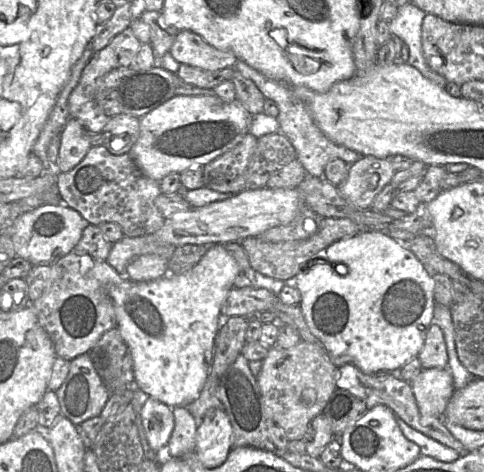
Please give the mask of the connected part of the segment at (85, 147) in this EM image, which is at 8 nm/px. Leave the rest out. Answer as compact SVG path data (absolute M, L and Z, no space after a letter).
M70 117L60 132L57 173L68 172L77 166L91 148L90 134L75 118Z

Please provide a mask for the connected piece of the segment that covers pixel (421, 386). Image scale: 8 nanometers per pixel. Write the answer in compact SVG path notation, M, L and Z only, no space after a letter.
M447 368L423 369L409 382L421 415L443 417L455 390L453 378Z

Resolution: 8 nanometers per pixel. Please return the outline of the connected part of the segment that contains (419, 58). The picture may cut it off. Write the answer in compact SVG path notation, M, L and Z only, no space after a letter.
M412 3L398 8L398 14L389 22L389 27L391 35L399 37L408 46L407 63L418 69L430 81L445 88L447 80L429 68L423 55L422 23L427 13Z

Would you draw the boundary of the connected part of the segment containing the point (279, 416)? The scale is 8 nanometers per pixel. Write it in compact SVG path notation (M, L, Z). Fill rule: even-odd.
M300 340L289 349L276 345L268 349L257 382L267 415L284 431L289 441L303 440L312 420L324 412L337 389L338 368L320 343Z

